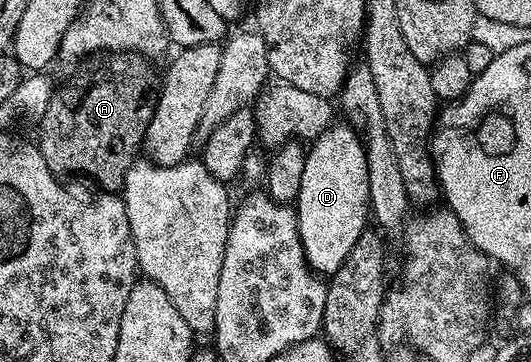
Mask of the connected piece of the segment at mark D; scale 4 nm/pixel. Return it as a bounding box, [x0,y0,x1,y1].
[293,124,371,276]

